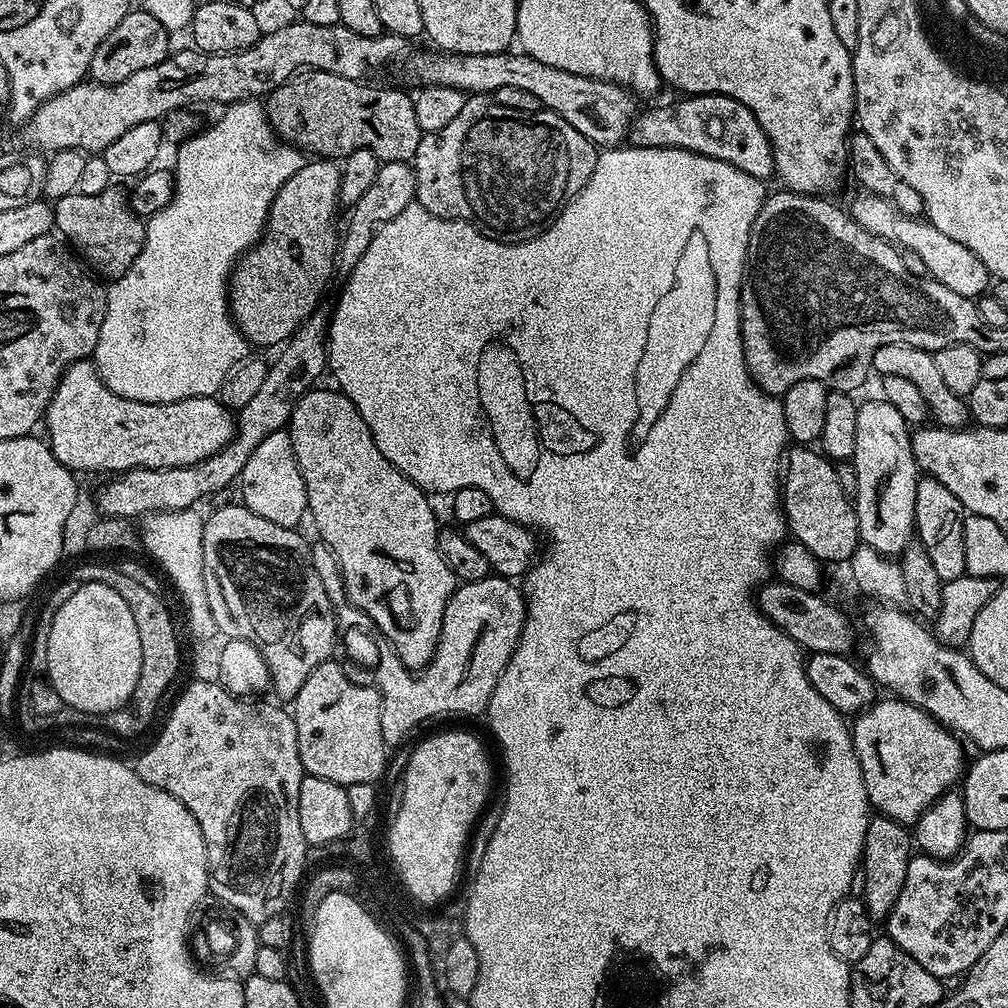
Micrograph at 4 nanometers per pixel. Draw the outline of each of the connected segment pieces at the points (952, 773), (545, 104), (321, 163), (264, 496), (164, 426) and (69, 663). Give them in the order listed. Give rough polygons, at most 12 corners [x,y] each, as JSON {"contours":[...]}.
{"contours":[[[877,699],[851,721],[869,805],[912,826],[966,771],[961,737]],[[523,50],[420,52],[416,86],[526,90],[597,146],[623,145],[638,111],[621,84]],[[339,163],[274,194],[228,306],[249,345],[283,345],[334,276]],[[287,431],[240,471],[245,508],[299,529],[308,491]],[[91,359],[62,374],[46,443],[62,466],[194,466],[234,435],[216,396],[143,404]],[[98,582],[59,607],[47,680],[93,718],[125,707],[142,642]]]}

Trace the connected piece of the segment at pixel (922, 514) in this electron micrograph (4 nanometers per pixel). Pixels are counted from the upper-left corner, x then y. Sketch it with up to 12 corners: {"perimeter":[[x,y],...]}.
{"perimeter":[[925,475],[915,535],[942,581],[966,573],[964,507]]}

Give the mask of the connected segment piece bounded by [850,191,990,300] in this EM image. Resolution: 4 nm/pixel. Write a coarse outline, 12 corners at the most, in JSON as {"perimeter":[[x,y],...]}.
{"perimeter":[[868,192],[853,220],[870,234],[918,254],[928,276],[962,298],[989,291],[974,250],[926,218],[903,216]]}

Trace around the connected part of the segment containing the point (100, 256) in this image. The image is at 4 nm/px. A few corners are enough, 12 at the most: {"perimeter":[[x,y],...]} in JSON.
{"perimeter":[[71,192],[55,231],[97,277],[130,270],[146,238],[129,193]]}

